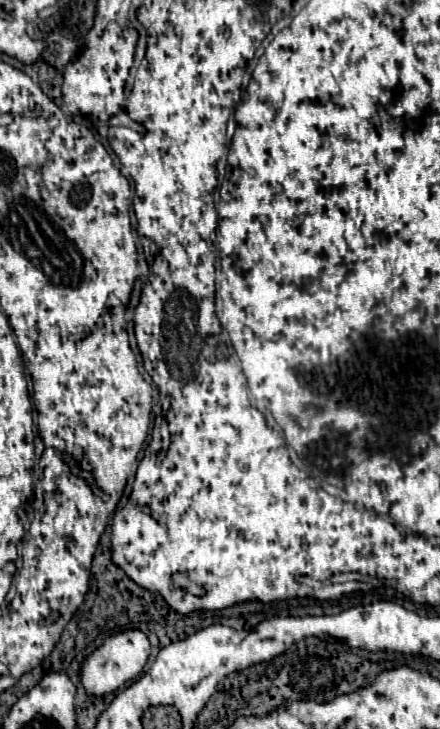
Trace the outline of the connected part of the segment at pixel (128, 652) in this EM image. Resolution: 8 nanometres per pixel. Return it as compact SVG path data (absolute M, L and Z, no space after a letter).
M128 629L108 637L96 651L92 651L80 665L80 679L86 695L104 695L120 689L130 679L136 679L148 659L148 637L138 629Z

